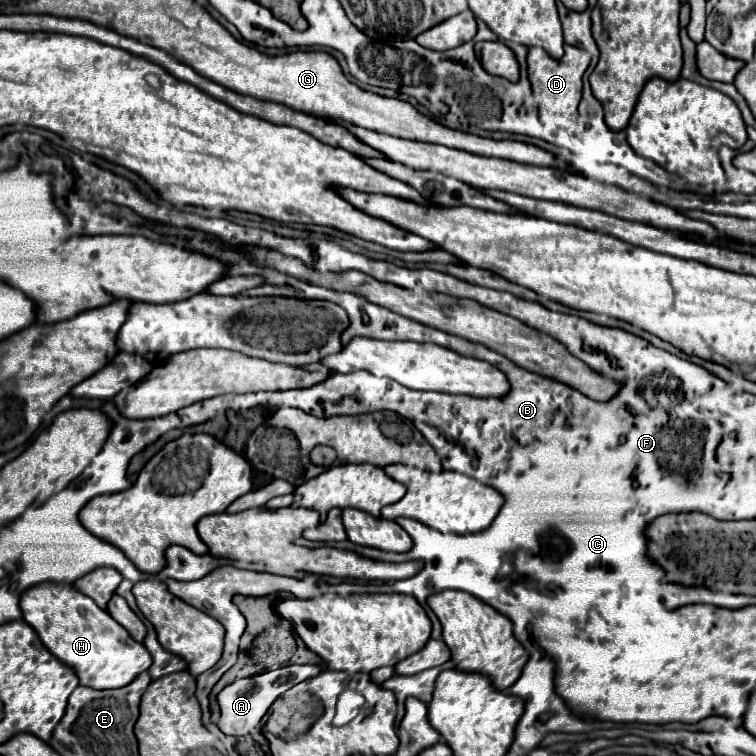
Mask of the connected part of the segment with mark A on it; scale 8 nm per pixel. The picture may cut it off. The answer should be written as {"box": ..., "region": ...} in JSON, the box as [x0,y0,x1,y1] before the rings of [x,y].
{"box":[217,664,321,736],"region":[[[305,664],[305,666],[283,666],[283,668],[277,668],[277,670],[269,670],[269,672],[263,672],[263,674],[257,674],[257,676],[239,678],[239,680],[231,682],[217,696],[219,706],[221,706],[221,720],[217,722],[217,726],[221,728],[221,732],[231,734],[231,736],[247,736],[253,728],[261,726],[263,716],[269,712],[273,702],[283,692],[287,692],[289,688],[293,688],[295,684],[299,684],[299,682],[303,682],[307,678],[317,676],[319,672],[321,672],[319,666],[311,666],[311,664]]]}

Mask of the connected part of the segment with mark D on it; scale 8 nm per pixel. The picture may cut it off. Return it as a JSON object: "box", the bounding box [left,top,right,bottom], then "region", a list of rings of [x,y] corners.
{"box":[527,44,591,144],"region":[[[565,44],[565,56],[561,60],[553,60],[543,48],[529,48],[527,64],[529,64],[529,82],[533,86],[533,96],[539,108],[539,120],[545,128],[543,138],[551,144],[563,144],[567,138],[575,134],[577,128],[577,106],[581,102],[583,92],[583,74],[591,62],[591,54]]]}

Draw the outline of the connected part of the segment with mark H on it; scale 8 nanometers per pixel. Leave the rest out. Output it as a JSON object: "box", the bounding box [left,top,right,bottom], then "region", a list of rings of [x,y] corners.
{"box":[21,584,153,690],"region":[[[37,584],[21,594],[21,610],[23,620],[35,628],[45,648],[71,666],[83,686],[95,690],[123,688],[153,664],[149,650],[133,640],[129,632],[109,616],[109,612],[97,608],[91,598],[77,592],[73,584]]]}

